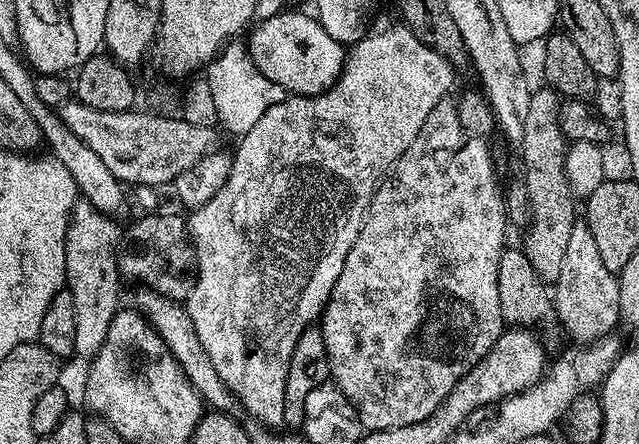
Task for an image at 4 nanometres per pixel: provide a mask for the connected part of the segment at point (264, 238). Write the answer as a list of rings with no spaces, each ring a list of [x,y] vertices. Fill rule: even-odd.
[[[385,29],[382,33],[362,36],[348,50],[345,65],[341,69],[339,79],[327,91],[314,97],[286,96],[285,101],[267,107],[259,121],[236,142],[237,153],[232,154],[233,166],[231,175],[227,175],[227,183],[219,187],[213,198],[207,199],[203,207],[192,210],[187,217],[189,240],[193,242],[193,250],[197,252],[197,282],[191,295],[183,302],[187,315],[191,315],[191,323],[195,323],[195,335],[199,335],[199,343],[203,343],[203,351],[211,358],[215,371],[237,398],[238,406],[249,412],[254,421],[266,427],[285,425],[283,415],[283,395],[287,391],[287,371],[291,367],[291,355],[295,355],[295,343],[299,343],[299,335],[307,331],[325,312],[331,291],[335,287],[335,279],[343,271],[343,263],[347,263],[347,251],[355,247],[355,239],[359,239],[359,231],[365,222],[365,213],[369,204],[377,194],[377,188],[389,176],[393,164],[415,143],[423,123],[427,123],[427,115],[445,97],[450,96],[449,88],[453,85],[454,66],[443,55],[439,55],[427,43],[419,43],[409,29]]]

